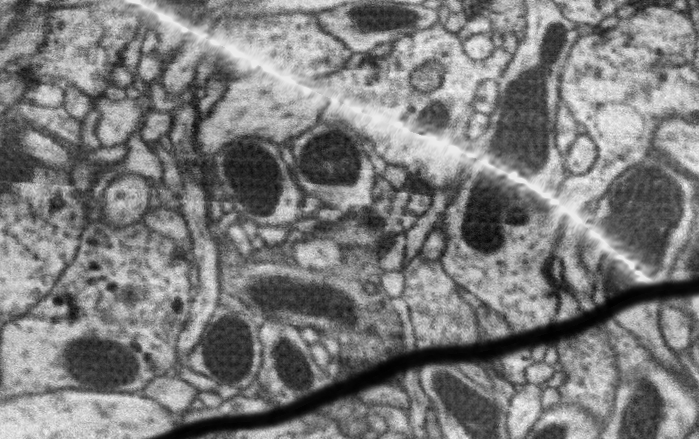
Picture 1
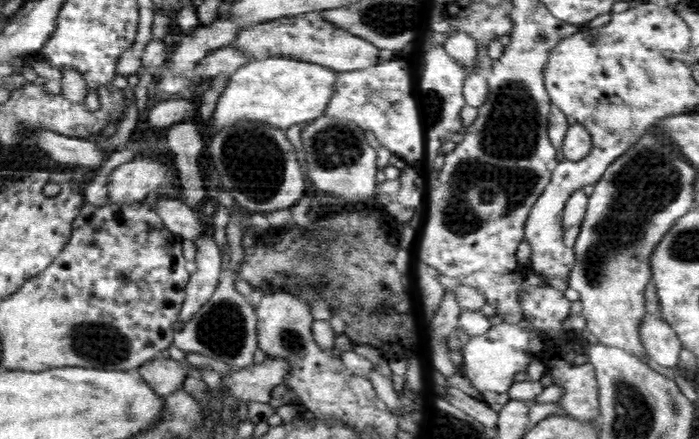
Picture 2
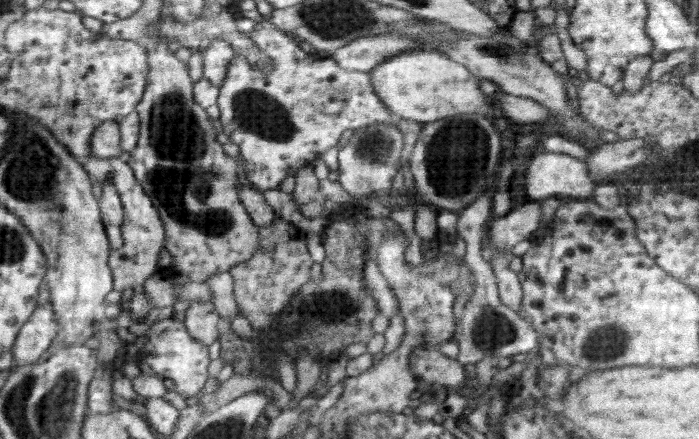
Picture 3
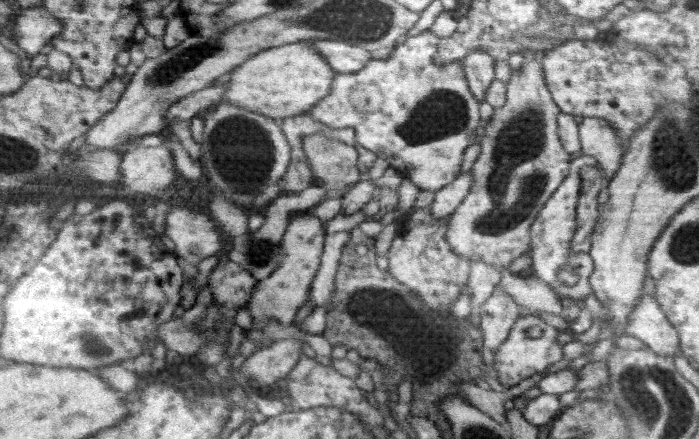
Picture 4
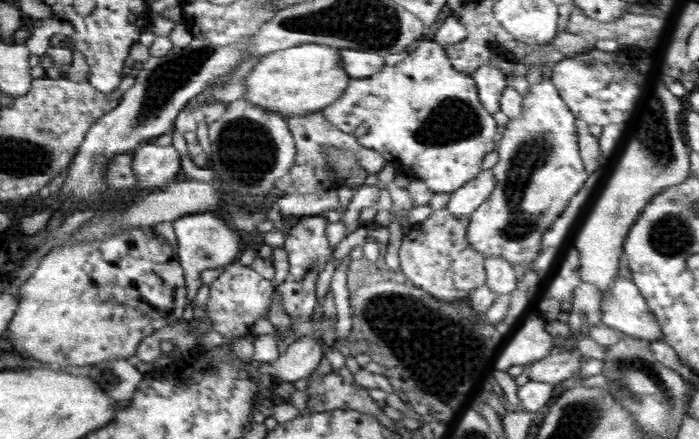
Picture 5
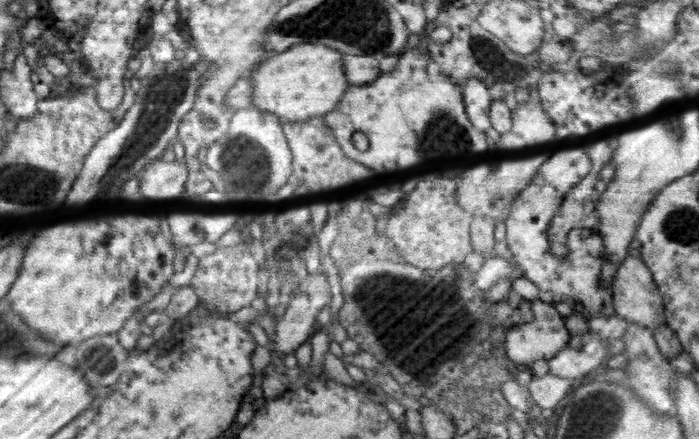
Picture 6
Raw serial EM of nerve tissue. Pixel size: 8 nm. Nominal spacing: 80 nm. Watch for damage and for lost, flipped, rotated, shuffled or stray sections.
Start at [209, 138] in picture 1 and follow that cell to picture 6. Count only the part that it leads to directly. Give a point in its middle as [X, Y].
[308, 80]

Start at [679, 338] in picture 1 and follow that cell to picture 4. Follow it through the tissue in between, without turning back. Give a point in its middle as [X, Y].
[648, 323]

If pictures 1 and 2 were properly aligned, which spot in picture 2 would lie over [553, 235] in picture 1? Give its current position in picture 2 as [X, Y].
[527, 216]

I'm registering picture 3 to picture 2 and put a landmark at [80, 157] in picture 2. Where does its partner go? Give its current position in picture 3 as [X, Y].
[625, 157]

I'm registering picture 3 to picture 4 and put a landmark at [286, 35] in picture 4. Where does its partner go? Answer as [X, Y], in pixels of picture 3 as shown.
[412, 35]

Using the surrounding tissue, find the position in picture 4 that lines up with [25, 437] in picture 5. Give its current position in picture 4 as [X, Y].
[22, 435]

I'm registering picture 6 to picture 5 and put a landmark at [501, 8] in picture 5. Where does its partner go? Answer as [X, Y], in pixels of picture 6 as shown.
[491, 12]

